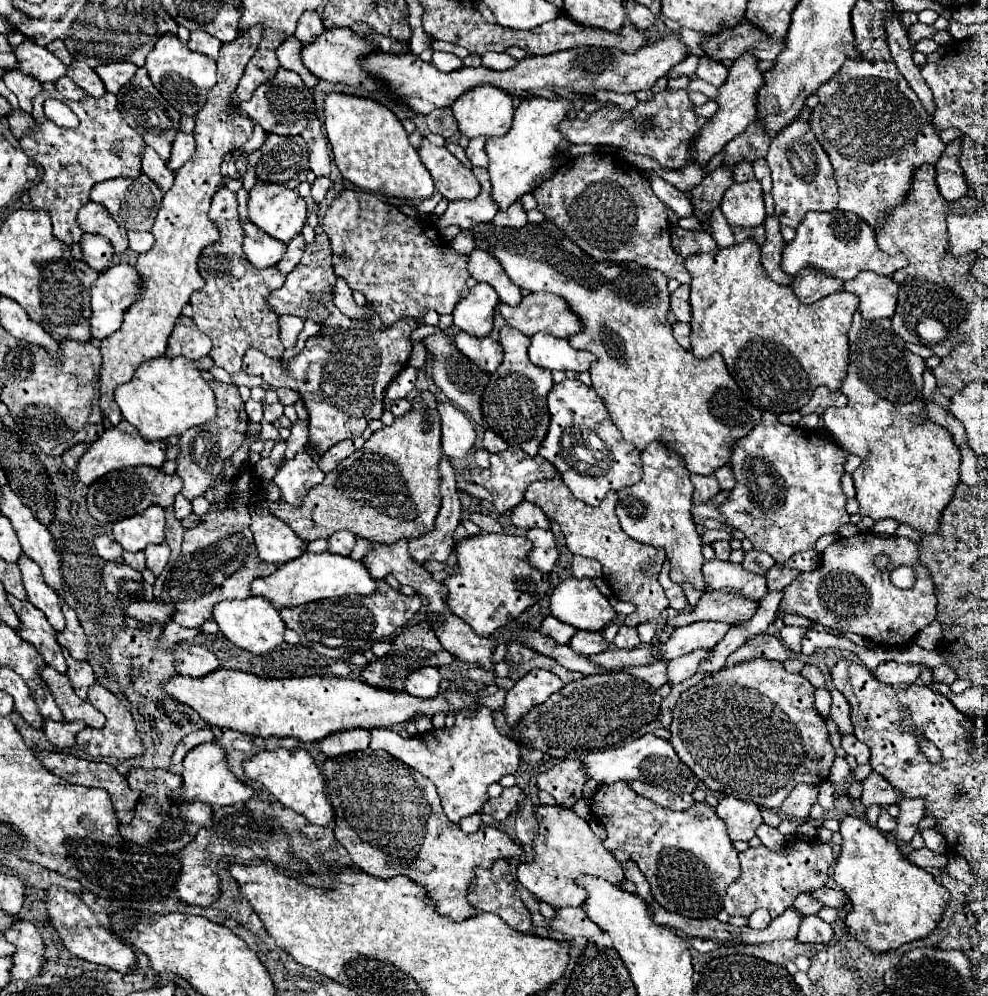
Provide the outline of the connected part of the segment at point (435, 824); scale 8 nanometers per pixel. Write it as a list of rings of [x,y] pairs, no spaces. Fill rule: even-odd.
[[[366,749],[364,753],[348,753],[348,757],[334,757],[324,761],[324,779],[326,779],[326,795],[336,811],[334,833],[336,841],[344,845],[350,853],[350,859],[368,875],[378,879],[390,879],[396,875],[406,875],[418,883],[422,883],[428,891],[428,897],[438,905],[442,915],[452,917],[454,921],[466,921],[476,917],[476,909],[468,903],[468,891],[472,887],[472,879],[476,877],[476,869],[484,867],[490,869],[498,859],[512,859],[524,857],[524,849],[516,845],[506,833],[498,831],[496,827],[480,827],[476,833],[464,833],[460,827],[448,817],[444,817],[444,809],[440,805],[440,797],[436,793],[436,785],[426,779],[424,775],[416,773],[412,767],[388,757],[388,753],[372,753]],[[418,859],[430,861],[430,873],[412,869]]]

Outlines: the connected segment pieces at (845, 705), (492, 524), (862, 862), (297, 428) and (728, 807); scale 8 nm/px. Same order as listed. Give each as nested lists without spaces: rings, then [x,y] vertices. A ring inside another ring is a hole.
[[[838,689],[832,691],[832,707],[830,707],[830,719],[838,725],[838,731],[842,735],[852,735],[852,721],[850,721],[850,703],[844,695],[838,693]]]
[[[470,513],[470,521],[474,521],[484,533],[504,533],[502,525],[492,519],[490,515],[482,515],[482,513]]]
[[[846,817],[840,823],[840,833],[844,841],[834,865],[834,881],[852,901],[852,911],[844,917],[844,925],[848,927],[848,931],[872,953],[894,951],[904,943],[928,937],[940,923],[942,913],[950,903],[950,893],[946,891],[946,887],[942,887],[928,871],[908,863],[894,841],[888,841],[876,827],[870,827],[860,817]]]
[[[296,421],[292,427],[292,435],[288,437],[286,441],[286,453],[284,453],[284,459],[292,459],[298,451],[302,451],[308,443],[308,423],[306,421]]]
[[[734,797],[720,799],[720,803],[716,807],[716,815],[726,823],[728,835],[732,841],[736,841],[736,839],[750,841],[762,823],[760,809],[754,803],[738,801]]]

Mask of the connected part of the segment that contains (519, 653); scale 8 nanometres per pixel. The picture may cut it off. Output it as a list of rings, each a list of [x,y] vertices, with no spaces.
[[[510,641],[510,643],[506,645],[506,657],[504,657],[504,659],[506,659],[506,663],[510,665],[510,675],[508,675],[508,679],[512,679],[512,681],[518,681],[520,677],[524,677],[524,675],[526,675],[530,669],[534,669],[534,667],[556,673],[558,677],[562,677],[564,683],[572,683],[572,681],[578,681],[578,679],[584,677],[582,673],[564,669],[558,661],[548,659],[546,655],[536,653],[534,649],[530,649],[530,647],[522,645],[522,643],[516,643],[516,641]]]

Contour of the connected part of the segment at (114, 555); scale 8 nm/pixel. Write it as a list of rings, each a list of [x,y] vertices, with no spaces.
[[[98,535],[96,537],[96,549],[98,549],[98,555],[104,559],[104,561],[114,561],[114,563],[122,563],[122,553],[124,549],[120,549],[120,545],[116,541],[112,541],[108,535]]]

